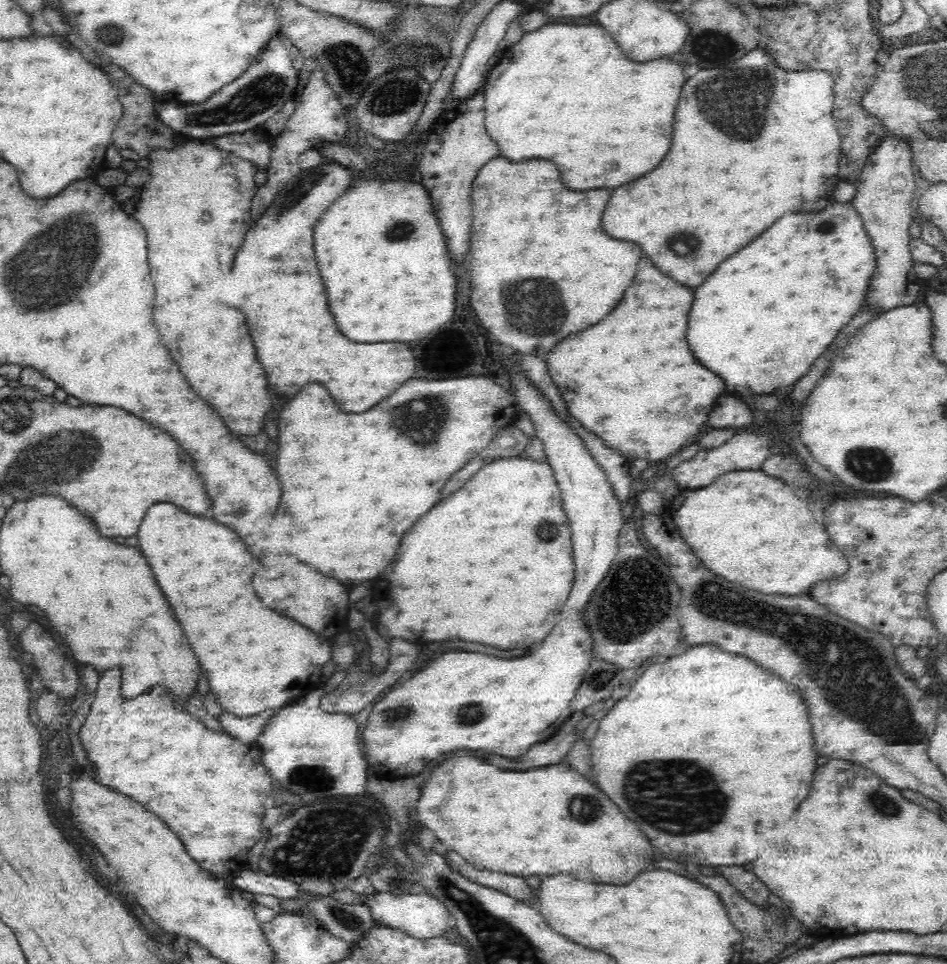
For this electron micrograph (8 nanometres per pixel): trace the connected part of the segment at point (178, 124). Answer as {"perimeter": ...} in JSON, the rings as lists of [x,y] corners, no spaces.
{"perimeter":[[[273,36],[240,77],[222,86],[208,100],[199,103],[156,102],[154,113],[174,132],[186,134],[194,140],[244,134],[248,130],[261,127],[274,114],[278,114],[284,104],[293,98],[297,82],[298,72],[292,67],[288,48],[282,40]]]}

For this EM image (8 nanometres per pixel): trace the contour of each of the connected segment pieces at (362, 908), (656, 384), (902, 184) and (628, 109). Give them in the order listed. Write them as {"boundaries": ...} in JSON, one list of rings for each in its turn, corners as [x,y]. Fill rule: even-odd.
{"boundaries":[[[[330,897],[313,900],[308,910],[330,933],[350,944],[376,923],[368,905],[343,904]]],[[[642,256],[634,284],[626,290],[626,296],[618,308],[590,330],[560,342],[552,350],[550,358],[545,360],[548,373],[562,390],[572,416],[578,418],[588,430],[600,434],[606,444],[616,448],[616,452],[626,460],[660,460],[678,453],[684,446],[694,442],[694,436],[706,422],[708,410],[712,410],[714,402],[726,392],[722,377],[712,370],[706,370],[704,366],[698,366],[686,342],[692,304],[694,290],[674,282],[672,278],[666,278],[666,274],[662,274],[654,262],[650,262],[650,258]],[[700,388],[708,388],[708,396],[700,396]],[[674,398],[676,410],[666,412],[668,402]]],[[[885,130],[885,137],[873,148],[863,171],[854,182],[856,194],[851,203],[862,217],[877,257],[874,280],[870,282],[872,286],[868,294],[868,305],[878,309],[878,314],[899,306],[910,306],[918,299],[918,286],[913,280],[913,261],[909,247],[911,239],[908,232],[912,212],[915,211],[912,209],[916,190],[914,169],[914,153],[910,143]]],[[[550,24],[541,26],[534,32],[523,34],[520,40],[515,42],[499,57],[499,62],[490,73],[482,88],[486,93],[485,127],[492,140],[500,148],[500,156],[510,158],[510,162],[524,162],[524,160],[550,160],[558,166],[562,182],[570,186],[570,190],[592,190],[592,188],[618,188],[626,182],[642,178],[642,174],[654,170],[664,154],[670,148],[672,140],[672,124],[674,124],[674,110],[678,108],[678,98],[682,94],[682,82],[684,82],[684,68],[676,62],[658,60],[658,62],[630,62],[622,56],[622,52],[616,48],[614,40],[608,36],[608,32],[600,26],[568,26],[568,24]]]]}

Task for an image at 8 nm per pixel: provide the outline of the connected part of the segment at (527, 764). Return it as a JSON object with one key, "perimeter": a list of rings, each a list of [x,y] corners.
{"perimeter":[[[578,712],[572,713],[572,718],[568,718],[566,724],[558,730],[558,734],[542,744],[534,744],[530,746],[530,750],[518,758],[498,758],[498,768],[502,770],[530,770],[530,768],[540,768],[540,766],[548,766],[548,764],[558,764],[562,762],[566,753],[570,750],[570,745],[578,740],[574,737],[574,725],[584,717]]]}

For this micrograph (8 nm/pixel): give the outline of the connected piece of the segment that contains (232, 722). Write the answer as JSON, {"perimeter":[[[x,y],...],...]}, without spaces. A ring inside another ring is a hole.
{"perimeter":[[[222,709],[220,715],[217,716],[217,721],[221,728],[230,736],[241,740],[241,742],[256,742],[255,738],[263,727],[263,724],[276,711],[264,710],[262,713],[254,714],[247,717],[239,717],[238,715],[227,713]]]}

